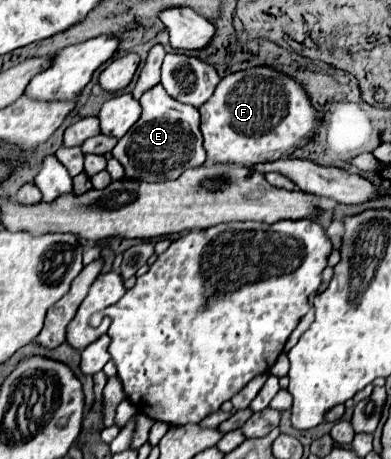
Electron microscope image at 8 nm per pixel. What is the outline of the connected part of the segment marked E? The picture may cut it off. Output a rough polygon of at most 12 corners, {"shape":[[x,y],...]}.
{"shape":[[162,83],[112,149],[126,177],[176,179],[206,159],[198,109]]}

